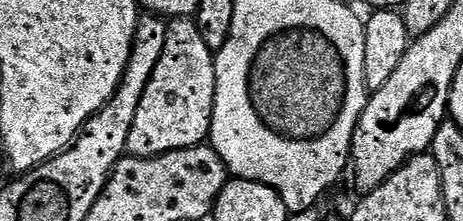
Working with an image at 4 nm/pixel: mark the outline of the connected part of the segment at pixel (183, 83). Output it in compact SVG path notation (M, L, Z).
M169 19L162 59L159 60L154 74L150 74L150 86L146 86L146 94L142 94L142 102L138 105L138 114L134 114L134 126L130 126L127 155L150 158L174 150L201 147L209 139L212 130L215 97L216 58L210 46L206 46L206 41L202 38L202 30L198 30L195 19Z

